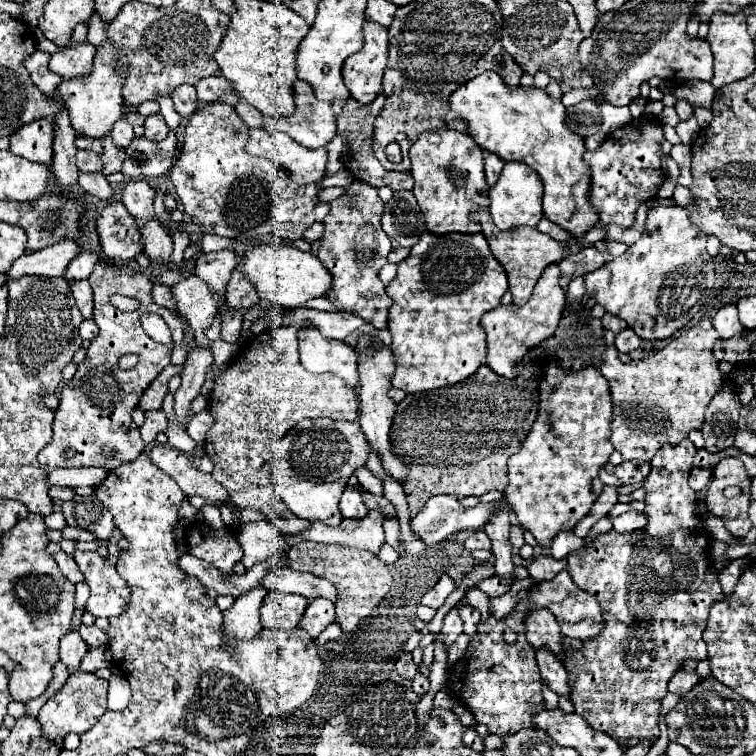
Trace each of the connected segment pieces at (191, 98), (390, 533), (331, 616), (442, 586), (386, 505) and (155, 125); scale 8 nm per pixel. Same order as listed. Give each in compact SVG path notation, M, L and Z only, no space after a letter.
M179 85L173 95L171 95L175 109L181 117L191 117L199 107L197 107L197 95L193 85Z
M386 517L383 528L385 531L385 541L391 545L400 556L405 556L405 550L399 541L400 526L396 517Z
M315 599L315 601L311 601L307 605L307 611L305 611L303 619L299 621L299 629L307 631L309 637L315 639L333 621L335 621L335 607L333 607L333 603L327 601L327 599Z
M443 575L443 577L439 579L439 583L423 595L421 605L427 605L427 607L433 607L433 609L439 609L439 607L445 603L447 595L449 595L453 589L455 589L453 579L451 579L449 575Z
M365 493L365 503L367 503L367 509L375 507L375 509L381 509L385 516L396 516L396 510L392 503L388 501L383 495L373 495L373 493Z
M151 115L145 121L145 137L151 141L163 141L169 135L169 127L163 115Z

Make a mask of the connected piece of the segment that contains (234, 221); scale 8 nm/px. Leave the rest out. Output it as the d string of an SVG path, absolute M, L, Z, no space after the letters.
M209 103L201 107L191 119L187 119L185 135L181 143L181 155L171 169L171 181L183 203L189 219L203 231L219 237L279 237L279 239L303 239L303 231L315 221L313 209L319 201L321 185L309 183L307 187L293 183L285 175L275 175L277 171L271 167L267 159L251 157L245 151L245 143L249 139L249 127L241 121L231 105L225 103Z

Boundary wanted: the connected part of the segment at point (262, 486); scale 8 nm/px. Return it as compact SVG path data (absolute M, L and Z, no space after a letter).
M279 327L279 329L265 329L253 337L247 339L245 347L239 349L235 359L231 359L229 369L221 375L217 385L213 387L209 395L209 409L215 417L215 425L209 429L203 449L205 455L213 461L213 479L221 483L229 495L231 503L235 503L239 509L257 509L267 519L273 521L283 533L299 533L305 527L311 525L311 521L295 517L285 503L281 503L279 497L275 497L274 487L269 479L269 469L273 467L273 461L277 458L274 452L275 444L281 442L281 437L303 417L331 417L337 421L355 421L359 415L359 401L357 393L343 383L343 379L331 375L331 373L309 373L299 363L299 351L297 351L297 327Z

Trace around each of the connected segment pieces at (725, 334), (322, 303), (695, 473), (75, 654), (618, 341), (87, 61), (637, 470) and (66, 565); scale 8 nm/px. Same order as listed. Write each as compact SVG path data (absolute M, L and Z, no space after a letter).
M727 303L727 305L723 305L723 307L717 311L717 315L715 315L715 319L713 319L713 327L717 329L717 333L719 333L721 339L731 339L733 335L747 331L747 329L739 323L737 307L735 307L733 303Z
M324 297L310 300L308 302L302 304L301 306L299 306L299 308L315 309L315 310L331 311L331 312L341 311L341 310L337 309L337 307L335 307L335 305L333 305L333 303L331 303L330 301L328 301L328 299L326 299Z
M693 468L689 476L689 485L693 491L701 491L711 478L712 473L708 469Z
M69 631L63 639L61 639L61 647L59 647L59 661L63 665L67 665L67 673L73 675L75 671L81 669L81 659L87 653L87 643L81 639L81 635L77 631Z
M629 327L625 329L625 331L619 331L617 335L615 335L615 347L617 347L617 351L621 351L621 353L631 353L631 351L635 351L637 347L639 347L639 343L641 343L641 339L635 335L635 331L631 331Z
M85 41L81 45L67 45L65 49L53 53L49 67L63 79L85 77L93 69L93 59L95 59L95 47Z
M623 461L615 467L615 477L619 477L625 485L633 481L643 481L651 473L651 465L645 461Z
M49 543L49 553L55 557L55 561L57 561L57 565L59 565L59 571L71 581L71 583L83 583L83 575L81 575L81 571L79 571L79 567L77 567L77 563L75 563L75 559L71 557L71 555L67 555L59 545L55 545L55 543Z

